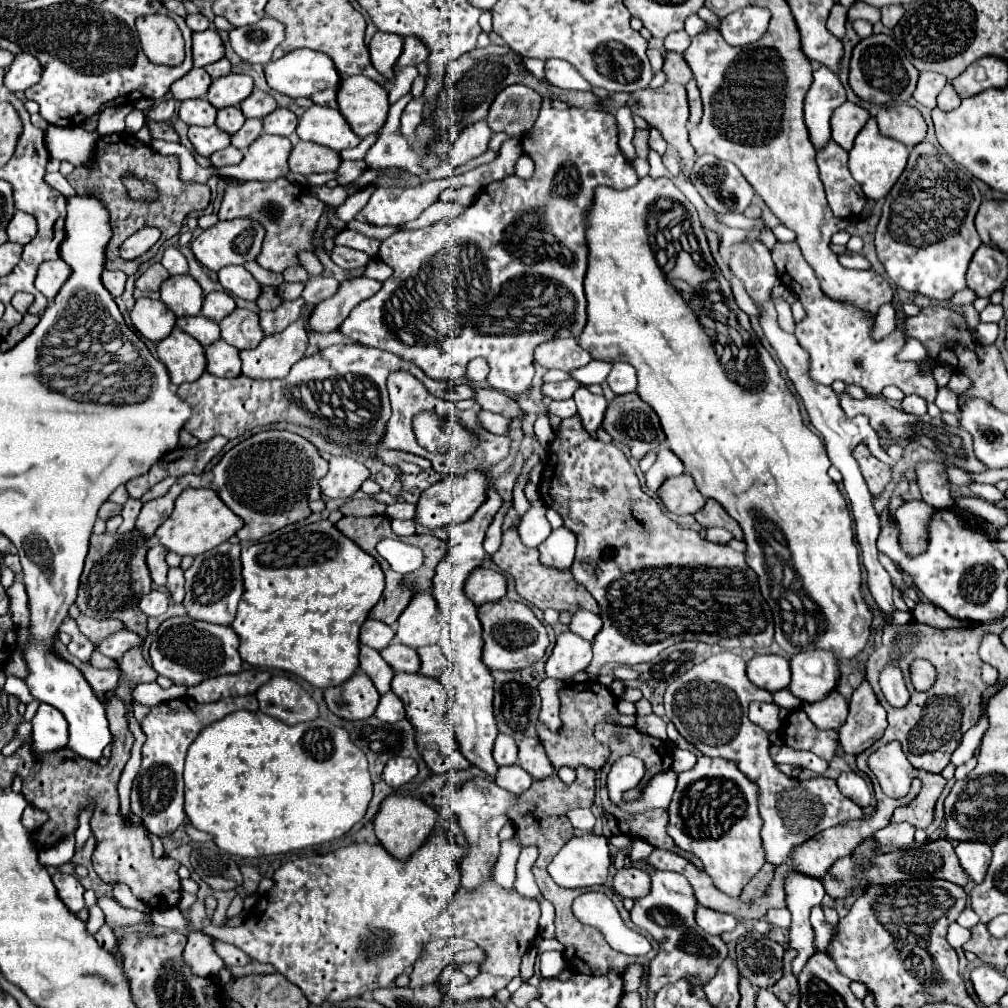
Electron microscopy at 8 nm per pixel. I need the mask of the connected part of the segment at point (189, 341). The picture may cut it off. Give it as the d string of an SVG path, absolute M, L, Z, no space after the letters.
M178 327L158 343L158 357L166 365L174 385L196 381L206 369L204 347Z

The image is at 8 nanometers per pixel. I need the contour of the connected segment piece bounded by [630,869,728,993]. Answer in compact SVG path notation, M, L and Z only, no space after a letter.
M650 871L652 879L652 889L646 897L634 899L634 907L630 911L630 919L636 927L648 931L660 945L658 955L650 963L648 971L648 987L656 993L664 985L678 981L680 977L692 979L696 985L708 983L718 965L726 959L728 947L722 941L722 937L716 935L706 935L696 921L694 921L694 911L696 911L696 899L694 891L690 889L690 883L672 871Z

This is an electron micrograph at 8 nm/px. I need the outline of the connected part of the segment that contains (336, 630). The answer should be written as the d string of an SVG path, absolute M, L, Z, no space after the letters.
M316 521L310 523L306 527L300 527L296 531L290 533L282 533L278 537L272 539L264 539L252 545L244 545L242 547L242 575L244 575L244 595L242 601L238 605L238 615L232 623L232 629L238 633L240 637L240 657L242 661L250 663L252 667L260 667L260 669L282 669L288 671L296 677L302 677L304 681L308 681L310 685L318 687L318 689L328 689L334 685L340 685L342 681L350 679L354 675L354 671L358 669L358 633L362 623L368 617L368 611L378 603L378 599L382 597L384 591L384 575L382 569L378 565L378 561L374 557L370 557L368 553L364 553L358 545L350 543L350 539L346 539L330 521Z

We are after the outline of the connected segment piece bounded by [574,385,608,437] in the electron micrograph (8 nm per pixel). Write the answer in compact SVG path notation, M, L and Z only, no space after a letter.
M580 385L578 391L574 391L574 401L578 405L578 417L582 419L582 427L592 437L596 437L596 429L602 423L608 401L602 395L592 395L584 385Z

